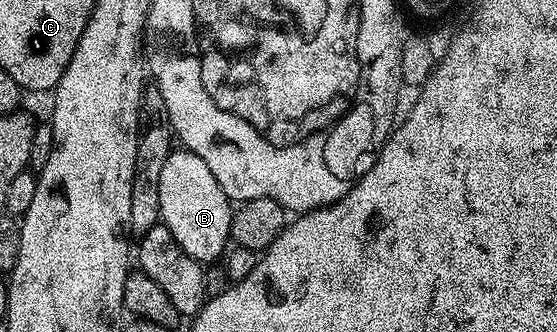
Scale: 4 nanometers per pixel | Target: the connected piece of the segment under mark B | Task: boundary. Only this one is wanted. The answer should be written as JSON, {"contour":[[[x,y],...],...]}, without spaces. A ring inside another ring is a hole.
{"contour":[[[174,149],[162,165],[162,178],[158,181],[160,223],[174,233],[174,241],[201,265],[209,265],[227,252],[232,237],[233,200],[218,185],[206,161],[187,149]]]}

